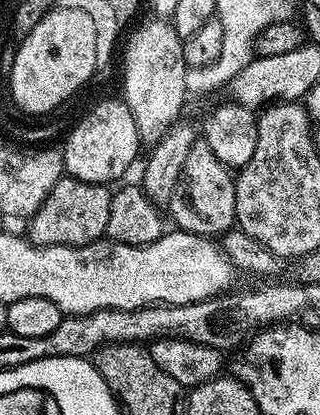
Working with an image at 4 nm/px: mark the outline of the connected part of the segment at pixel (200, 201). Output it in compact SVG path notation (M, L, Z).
M198 138L195 145L191 145L191 154L187 161L183 161L183 173L175 181L175 193L171 193L167 204L168 214L178 228L190 231L196 235L220 237L234 226L235 213L235 175L230 168L211 153L211 145L207 145L205 138Z

